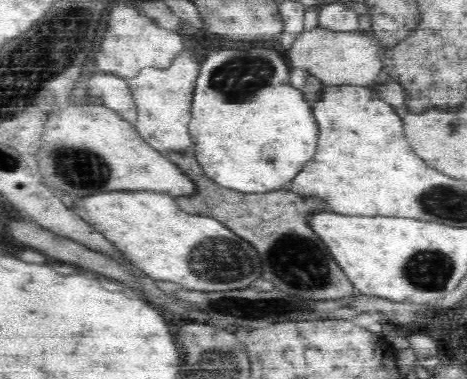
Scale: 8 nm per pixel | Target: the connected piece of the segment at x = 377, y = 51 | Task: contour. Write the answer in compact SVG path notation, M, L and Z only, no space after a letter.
M317 26L310 31L302 31L285 53L292 67L307 70L326 86L372 86L383 69L382 44L371 33L359 30L338 32Z

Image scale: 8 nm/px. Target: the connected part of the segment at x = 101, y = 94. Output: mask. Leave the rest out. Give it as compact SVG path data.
M112 72L94 74L87 82L87 92L98 96L104 105L116 109L126 120L133 123L136 120L135 102L127 79Z

